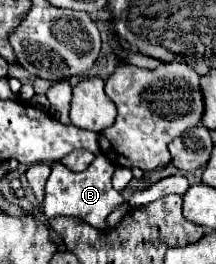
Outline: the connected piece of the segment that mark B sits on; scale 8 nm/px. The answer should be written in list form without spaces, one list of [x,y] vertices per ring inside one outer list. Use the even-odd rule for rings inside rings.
[[[96,155],[96,159],[80,173],[70,171],[62,163],[52,163],[50,169],[52,169],[52,173],[46,181],[46,193],[44,193],[44,203],[42,203],[44,215],[48,219],[52,219],[52,217],[80,217],[82,221],[90,223],[92,227],[104,229],[106,217],[124,203],[122,193],[118,193],[112,187],[114,165],[104,155]]]

